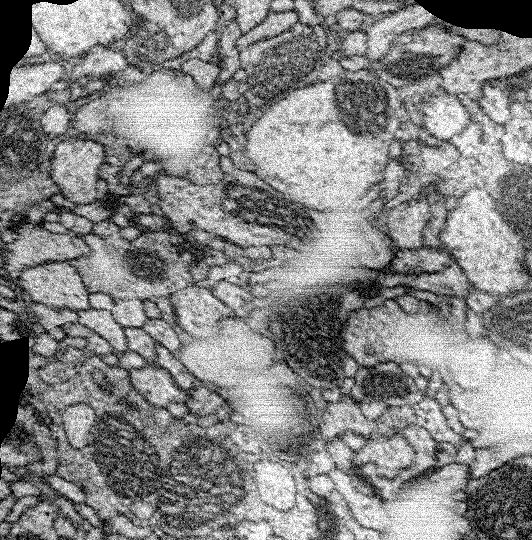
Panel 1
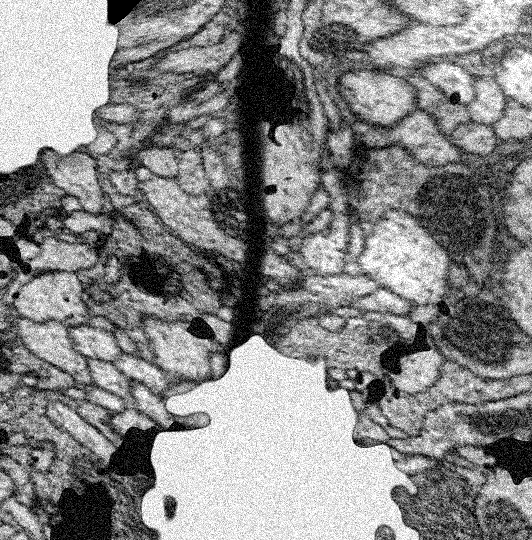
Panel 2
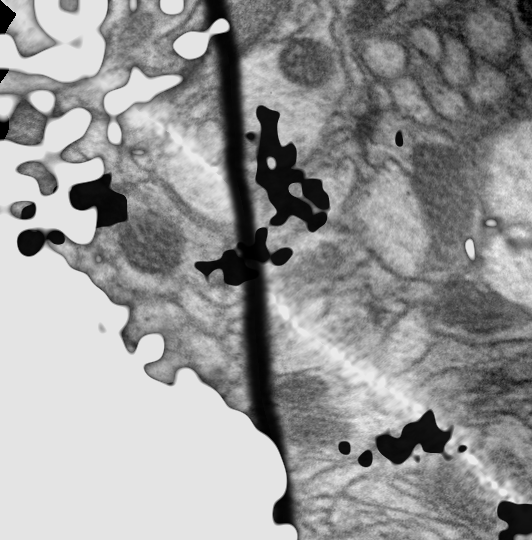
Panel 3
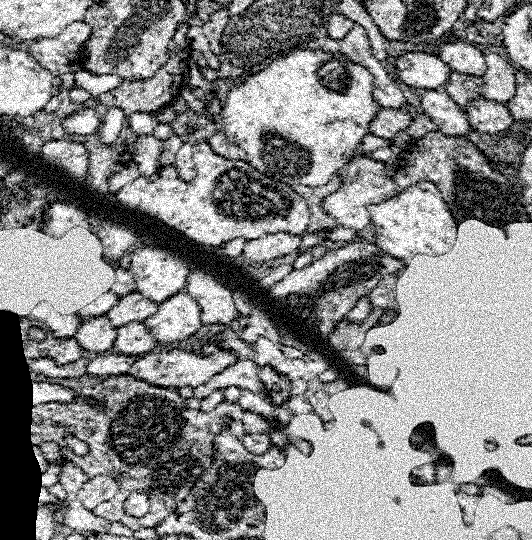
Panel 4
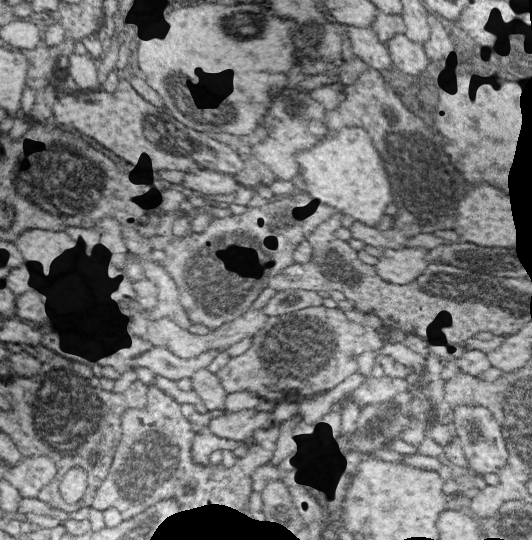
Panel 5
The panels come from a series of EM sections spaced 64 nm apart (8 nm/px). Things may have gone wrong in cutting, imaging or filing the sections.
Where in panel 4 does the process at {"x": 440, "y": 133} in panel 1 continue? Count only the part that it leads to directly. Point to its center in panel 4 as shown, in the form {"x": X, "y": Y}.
{"x": 421, "y": 71}

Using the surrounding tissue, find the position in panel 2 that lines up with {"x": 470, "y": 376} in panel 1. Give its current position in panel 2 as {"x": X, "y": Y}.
{"x": 403, "y": 380}

